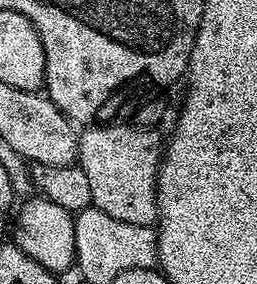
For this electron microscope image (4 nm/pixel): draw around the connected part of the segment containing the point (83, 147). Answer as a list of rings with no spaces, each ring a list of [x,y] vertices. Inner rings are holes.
[[[133,122],[100,124],[86,127],[77,142],[76,163],[87,174],[92,207],[119,218],[119,222],[153,228],[157,222],[157,167],[163,155],[163,136],[161,140],[157,128],[138,128]]]

